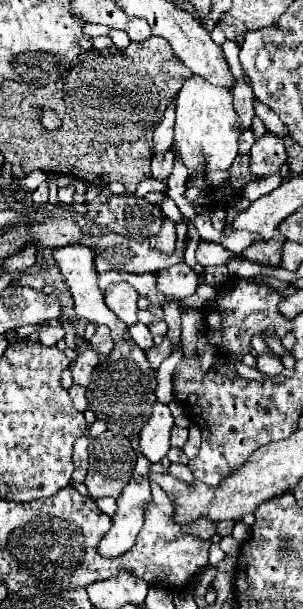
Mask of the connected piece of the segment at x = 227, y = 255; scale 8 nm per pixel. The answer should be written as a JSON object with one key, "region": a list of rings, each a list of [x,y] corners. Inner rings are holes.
{"region":[[[202,240],[196,250],[196,260],[204,266],[226,266],[234,258],[236,254],[232,250],[226,250],[222,244],[206,242],[206,240]]]}

